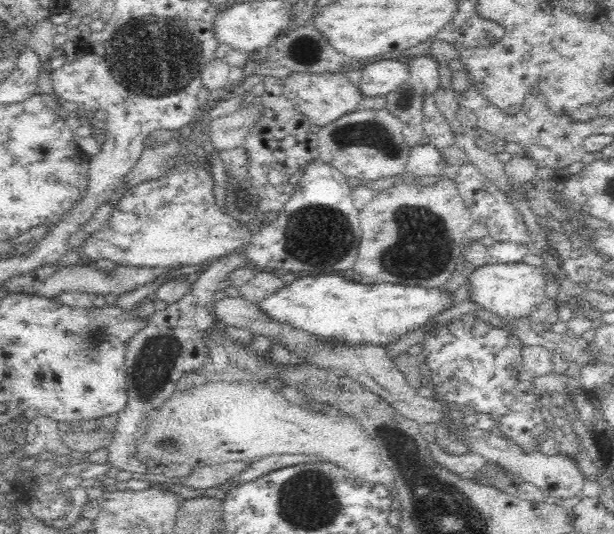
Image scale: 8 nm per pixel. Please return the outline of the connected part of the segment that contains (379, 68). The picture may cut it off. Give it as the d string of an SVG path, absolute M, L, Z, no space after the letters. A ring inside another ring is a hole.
M382 59L363 67L355 77L363 97L386 97L410 78L408 65L396 59Z

